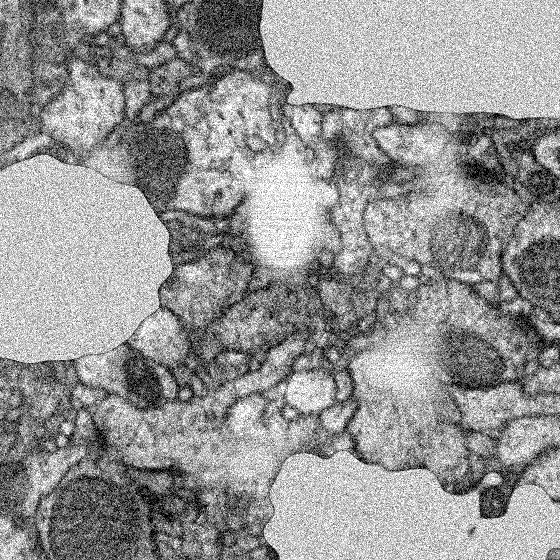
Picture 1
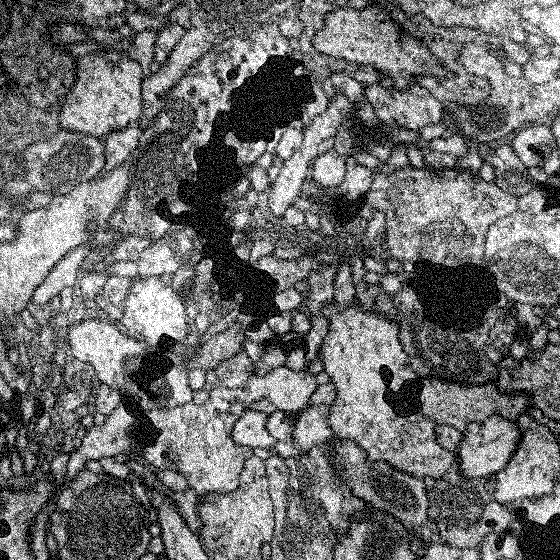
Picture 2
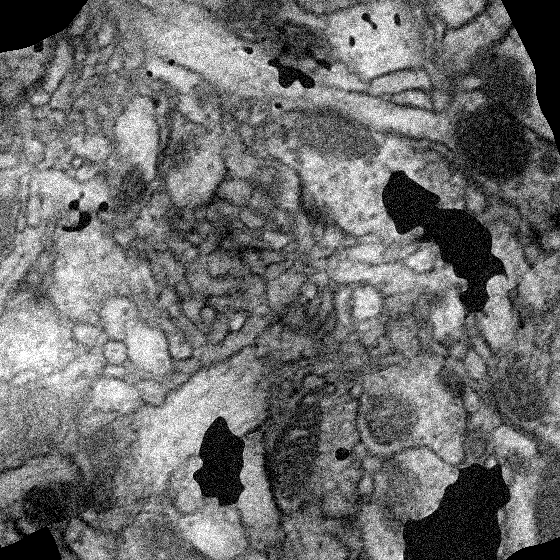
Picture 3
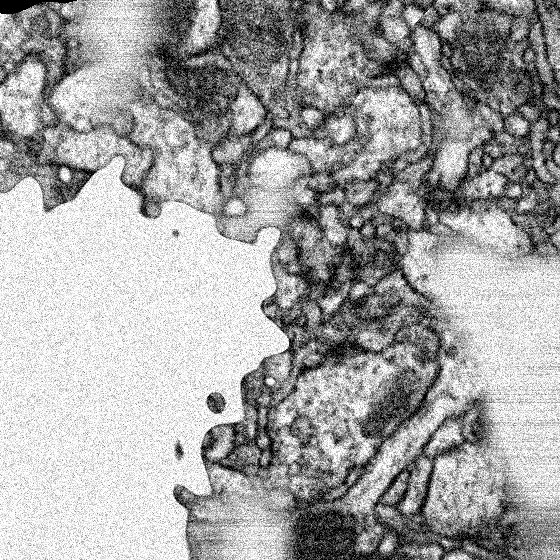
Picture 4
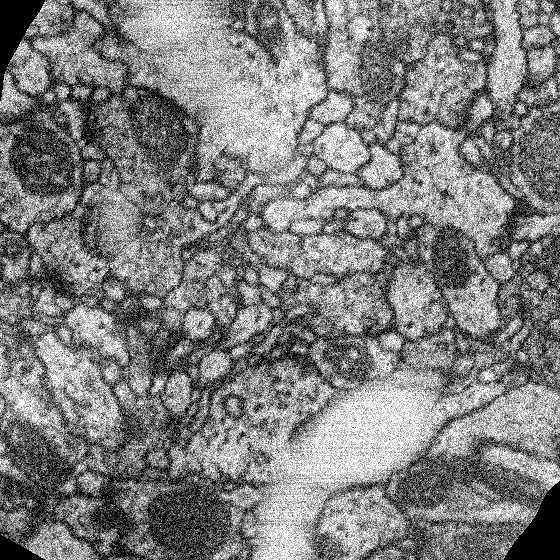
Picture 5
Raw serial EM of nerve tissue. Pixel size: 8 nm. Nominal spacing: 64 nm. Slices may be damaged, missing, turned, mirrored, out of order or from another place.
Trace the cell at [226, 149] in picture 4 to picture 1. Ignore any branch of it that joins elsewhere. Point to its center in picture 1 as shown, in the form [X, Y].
[344, 379]

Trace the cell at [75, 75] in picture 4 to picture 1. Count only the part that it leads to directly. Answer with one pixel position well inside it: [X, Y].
[525, 440]

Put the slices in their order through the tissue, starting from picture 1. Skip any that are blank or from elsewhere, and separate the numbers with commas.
1, 5, 2, 3, 4

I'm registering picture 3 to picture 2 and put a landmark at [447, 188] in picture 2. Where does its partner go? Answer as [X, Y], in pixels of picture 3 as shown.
[442, 393]

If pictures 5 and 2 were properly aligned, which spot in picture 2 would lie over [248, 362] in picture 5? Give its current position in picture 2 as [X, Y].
[266, 157]

